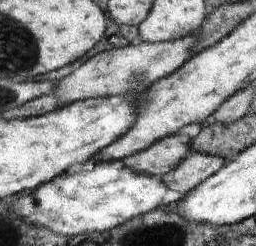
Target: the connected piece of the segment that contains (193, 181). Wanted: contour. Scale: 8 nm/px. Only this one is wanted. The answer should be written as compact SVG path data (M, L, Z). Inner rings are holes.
M191 152L188 158L184 158L172 172L163 174L160 178L168 189L182 192L184 196L194 190L200 182L216 174L228 160L212 154Z

